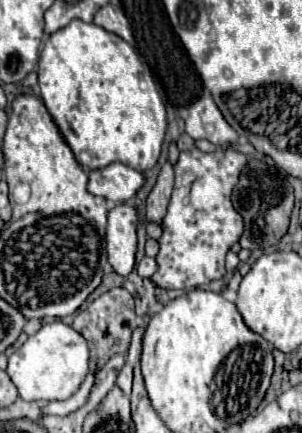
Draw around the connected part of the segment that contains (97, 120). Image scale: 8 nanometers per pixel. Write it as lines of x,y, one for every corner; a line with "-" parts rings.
69,22
45,40
39,58
41,98
85,172
123,162
135,170
151,170
163,148
167,114
153,80
143,78
135,50
97,24

